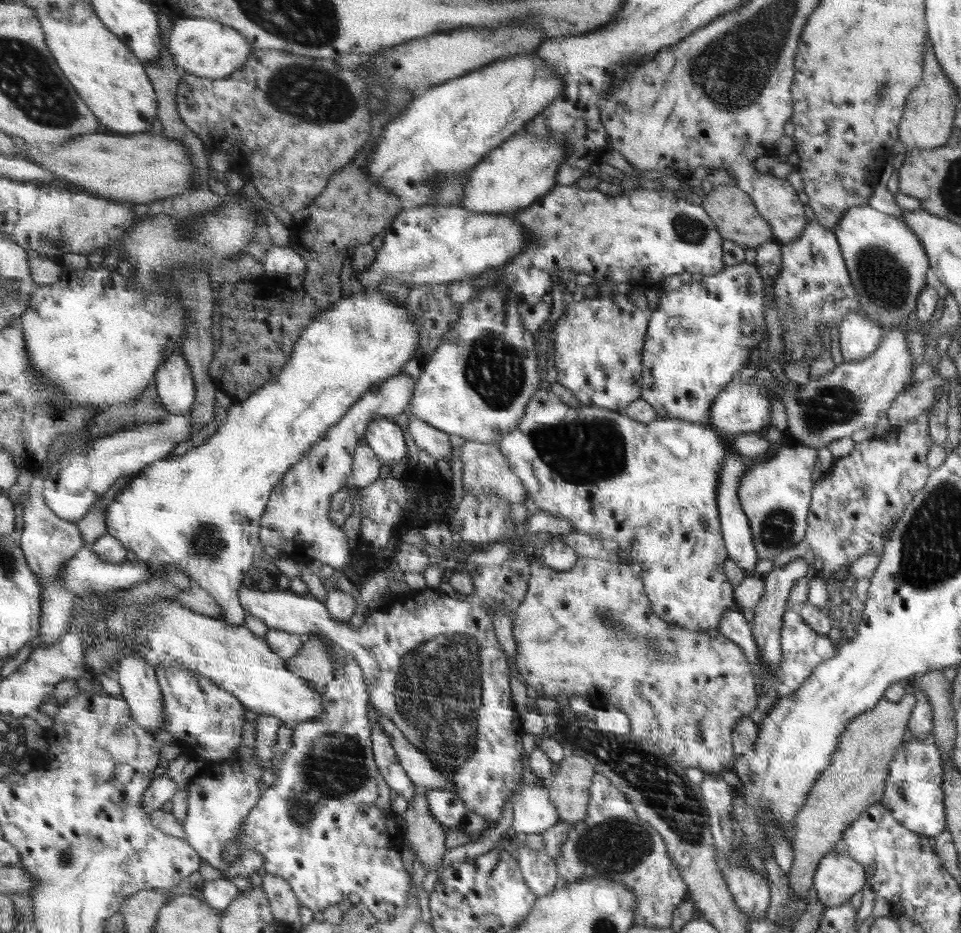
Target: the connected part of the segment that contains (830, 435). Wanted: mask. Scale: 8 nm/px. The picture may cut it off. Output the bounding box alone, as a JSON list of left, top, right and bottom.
[756,326,912,451]

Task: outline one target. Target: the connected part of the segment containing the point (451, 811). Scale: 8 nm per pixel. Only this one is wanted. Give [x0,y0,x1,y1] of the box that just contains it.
[426,789,466,831]

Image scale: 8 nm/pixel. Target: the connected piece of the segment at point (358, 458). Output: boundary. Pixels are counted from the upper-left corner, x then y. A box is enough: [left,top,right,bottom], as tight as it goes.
[350,438,382,488]

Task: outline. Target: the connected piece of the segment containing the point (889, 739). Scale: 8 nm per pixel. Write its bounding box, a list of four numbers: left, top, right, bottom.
[787,690,917,899]

